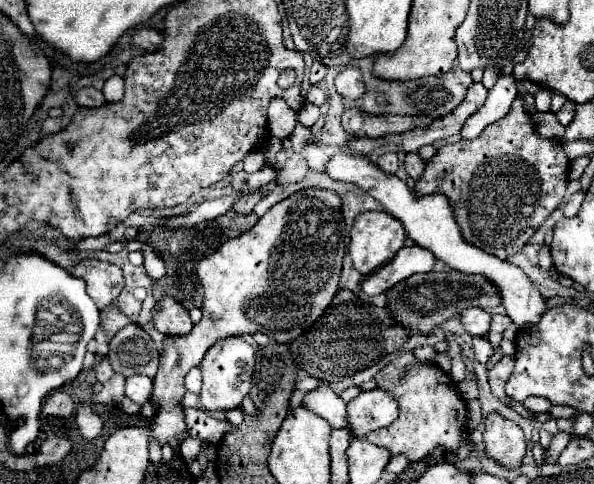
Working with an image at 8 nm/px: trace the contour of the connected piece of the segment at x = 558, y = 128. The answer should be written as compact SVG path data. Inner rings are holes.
M536 111L532 114L532 120L542 138L558 138L560 141L563 139L565 129L552 111L545 113Z

